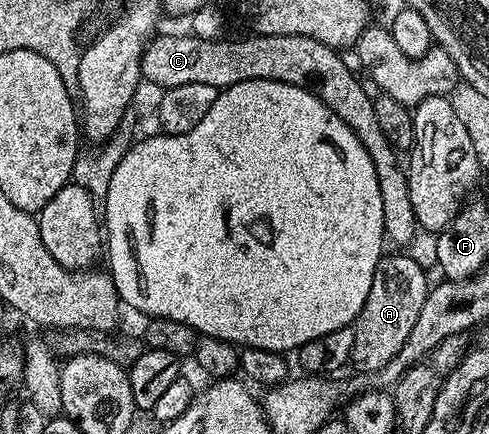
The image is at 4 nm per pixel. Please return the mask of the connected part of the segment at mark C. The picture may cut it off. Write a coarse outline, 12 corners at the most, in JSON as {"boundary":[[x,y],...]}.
{"boundary":[[156,34],[141,75],[158,89],[281,81],[318,95],[365,145],[383,234],[420,230],[407,172],[372,92],[304,35]]}

